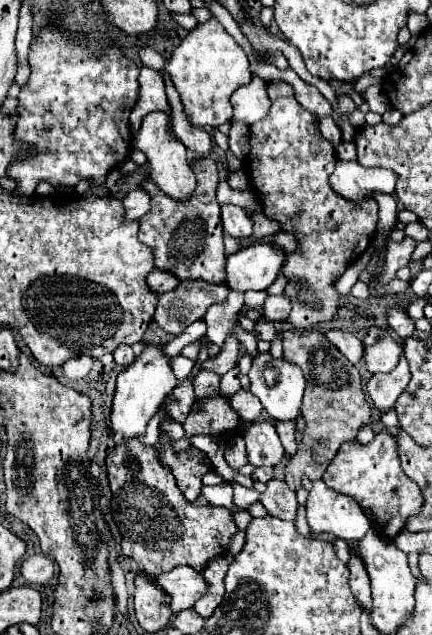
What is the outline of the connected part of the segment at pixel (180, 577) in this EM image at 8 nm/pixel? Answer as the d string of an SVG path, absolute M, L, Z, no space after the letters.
M178 566L170 572L164 572L154 580L166 594L170 594L172 598L170 608L174 614L192 608L196 600L200 600L208 590L208 582L204 580L204 574L186 566Z

